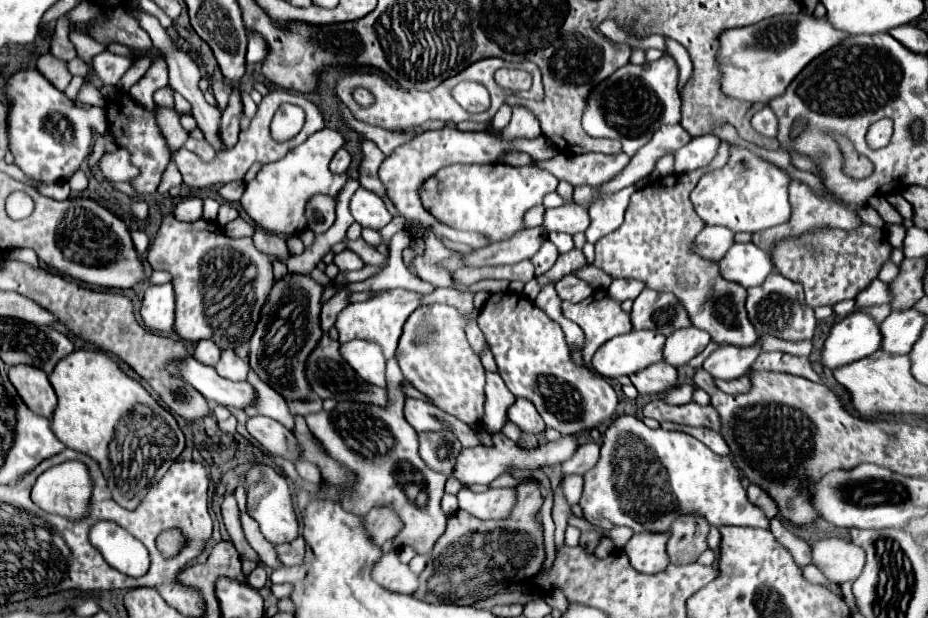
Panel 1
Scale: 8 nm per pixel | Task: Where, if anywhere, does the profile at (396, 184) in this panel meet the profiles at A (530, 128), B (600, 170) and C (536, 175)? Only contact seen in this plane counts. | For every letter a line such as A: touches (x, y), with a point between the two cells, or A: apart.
A: touches (511, 140)
B: touches (546, 159)
C: touches (439, 170)

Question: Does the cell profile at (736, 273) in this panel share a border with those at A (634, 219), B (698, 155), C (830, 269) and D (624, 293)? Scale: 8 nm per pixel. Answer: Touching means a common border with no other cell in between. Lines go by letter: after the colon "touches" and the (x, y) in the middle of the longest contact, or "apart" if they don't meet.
A: touches (729, 279)
B: apart
C: touches (771, 261)
D: apart

